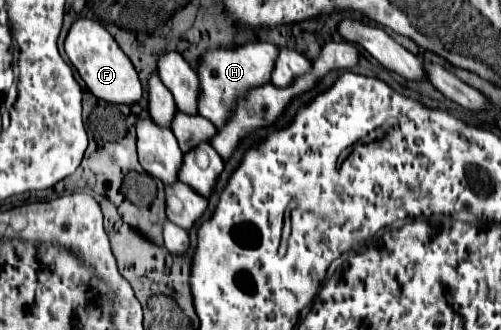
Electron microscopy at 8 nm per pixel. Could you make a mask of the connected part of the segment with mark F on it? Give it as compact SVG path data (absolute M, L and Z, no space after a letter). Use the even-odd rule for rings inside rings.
M94 19L74 21L64 43L64 51L94 97L114 105L136 105L142 99L142 83L138 79L134 65L130 65L126 53L118 49L114 37L110 37L110 33L98 21Z

